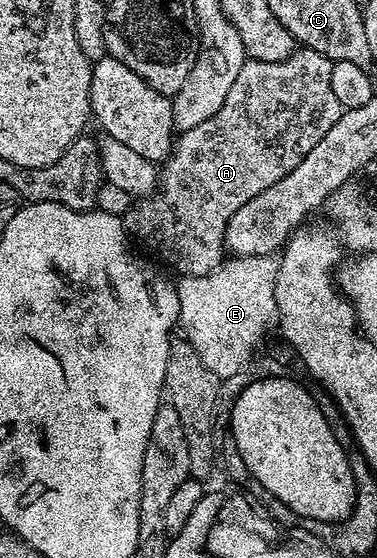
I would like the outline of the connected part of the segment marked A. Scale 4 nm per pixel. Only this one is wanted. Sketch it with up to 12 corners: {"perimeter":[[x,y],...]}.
{"perimeter":[[246,60],[125,232],[178,274],[339,119],[329,61]]}

